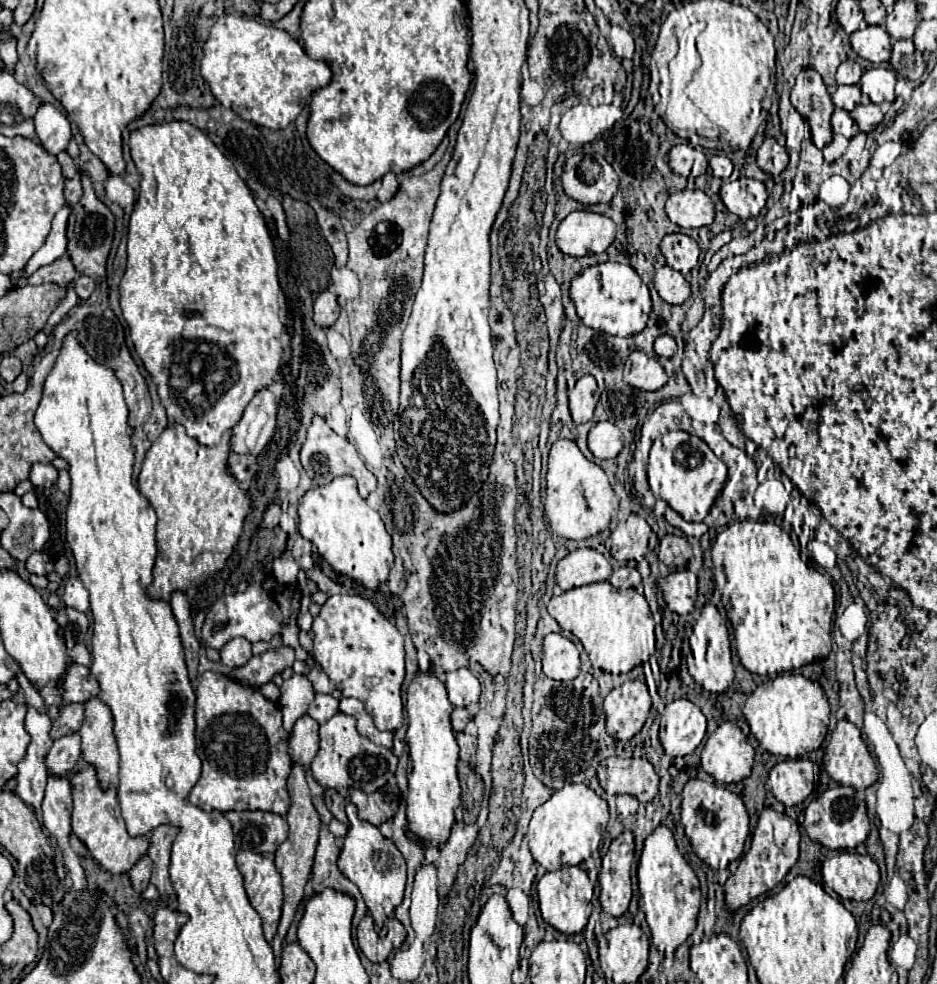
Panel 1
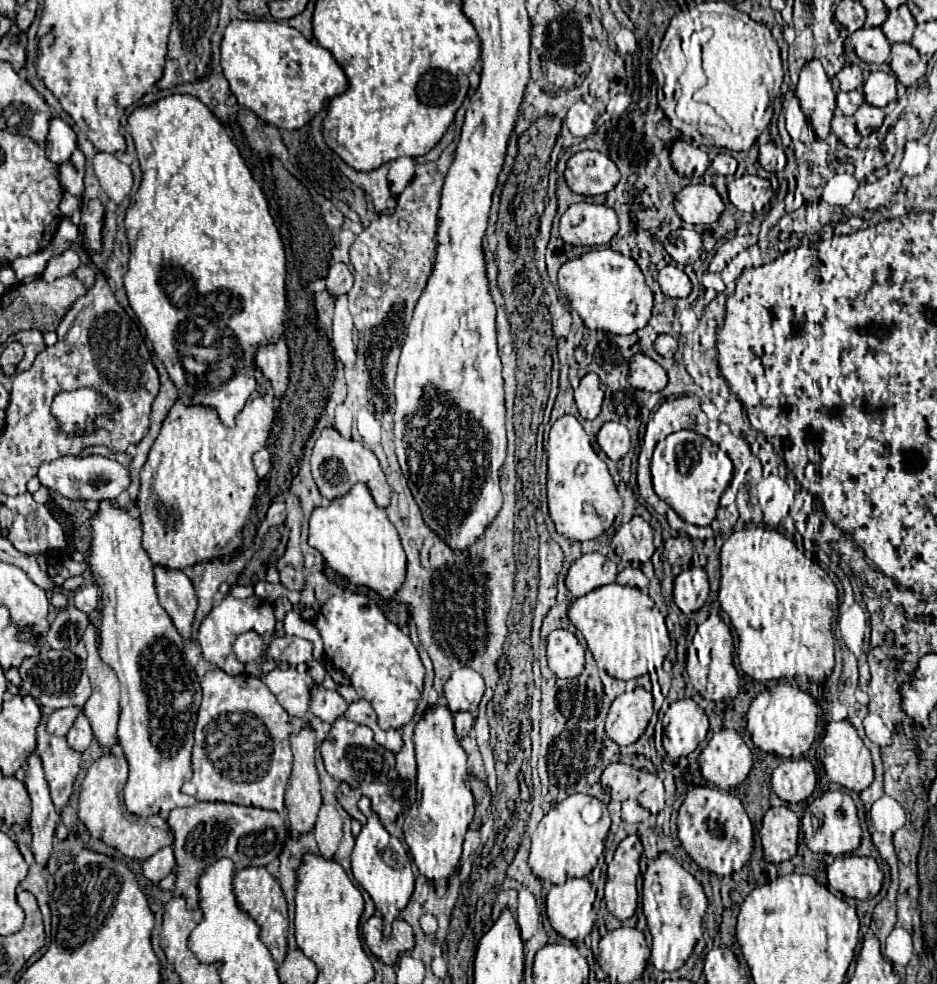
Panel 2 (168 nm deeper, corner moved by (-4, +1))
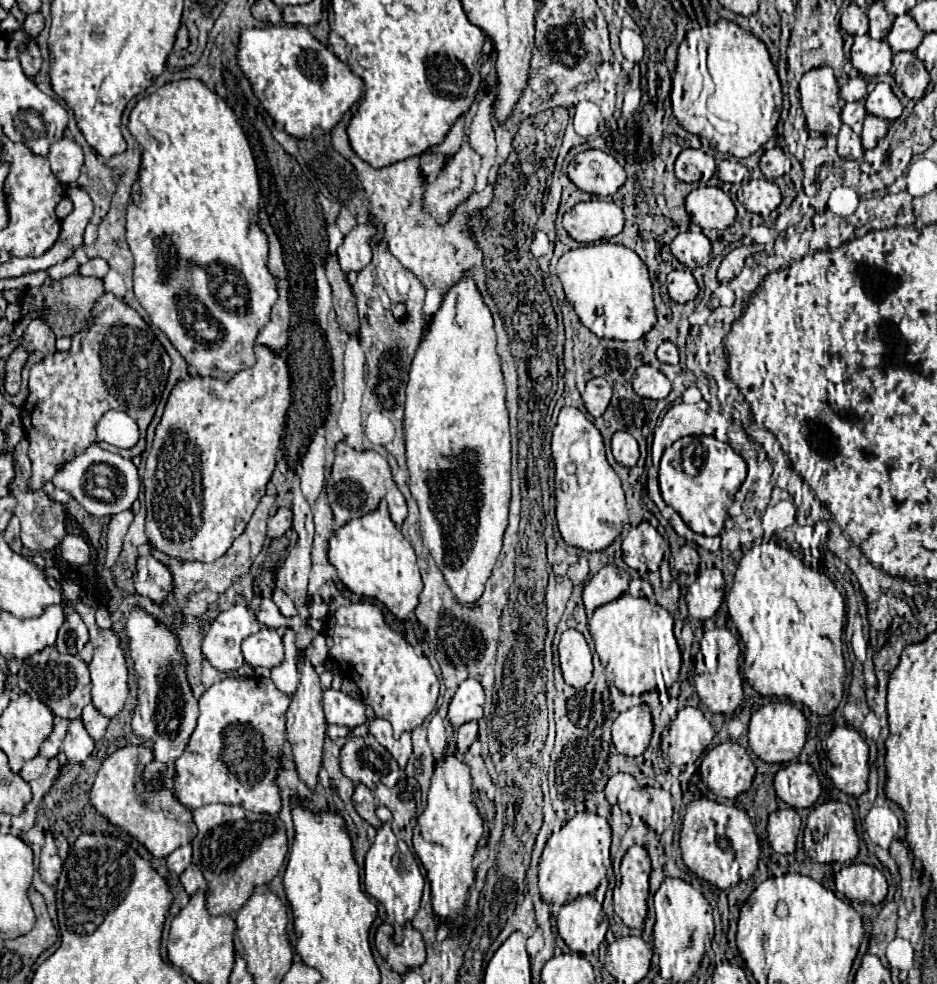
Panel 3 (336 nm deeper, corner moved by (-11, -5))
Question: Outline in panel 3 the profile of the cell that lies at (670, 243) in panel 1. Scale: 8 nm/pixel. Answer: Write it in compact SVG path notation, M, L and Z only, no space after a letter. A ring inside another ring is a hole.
M688 230L684 234L678 234L672 244L670 244L670 250L672 254L688 268L698 268L698 266L704 266L708 264L710 260L710 240L702 234L702 232L696 232L696 230Z

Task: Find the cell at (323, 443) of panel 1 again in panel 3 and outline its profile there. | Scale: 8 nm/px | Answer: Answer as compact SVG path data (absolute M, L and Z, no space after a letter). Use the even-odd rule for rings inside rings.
M338 442L336 458L332 464L332 474L330 474L330 480L326 482L326 492L328 492L332 512L334 512L336 526L344 526L346 520L364 516L366 512L374 510L382 498L386 498L390 516L396 522L396 526L400 526L406 518L406 500L404 500L402 492L396 488L396 484L392 482L388 462L384 456L380 456L378 452L372 452L372 450L356 452L346 442Z

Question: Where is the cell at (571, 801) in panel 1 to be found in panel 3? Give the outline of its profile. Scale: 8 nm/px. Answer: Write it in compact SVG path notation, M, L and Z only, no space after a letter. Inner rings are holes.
M580 812L570 818L556 834L546 840L538 866L538 888L548 904L566 904L576 896L592 894L610 866L612 830L606 818L590 812Z

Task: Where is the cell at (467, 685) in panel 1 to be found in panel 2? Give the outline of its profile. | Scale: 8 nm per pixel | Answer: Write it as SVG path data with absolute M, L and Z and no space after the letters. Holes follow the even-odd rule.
M471 668L455 670L443 688L445 688L447 706L453 714L461 712L461 710L475 712L481 702L483 692L485 692L483 678Z

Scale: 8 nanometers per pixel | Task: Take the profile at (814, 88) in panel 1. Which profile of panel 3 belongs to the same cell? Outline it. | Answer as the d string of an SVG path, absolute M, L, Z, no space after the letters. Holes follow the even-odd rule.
M828 66L806 72L800 80L800 100L806 124L824 136L836 136L840 120L840 88Z

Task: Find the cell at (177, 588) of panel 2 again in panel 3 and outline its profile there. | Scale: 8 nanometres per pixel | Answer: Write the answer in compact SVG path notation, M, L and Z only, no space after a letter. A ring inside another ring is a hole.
M144 556L138 558L134 586L138 594L162 606L174 590L174 576L160 560L156 560L154 556Z

